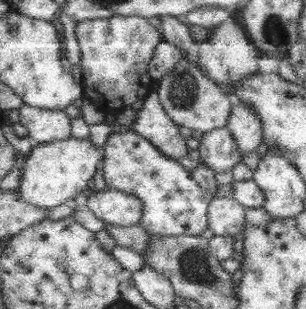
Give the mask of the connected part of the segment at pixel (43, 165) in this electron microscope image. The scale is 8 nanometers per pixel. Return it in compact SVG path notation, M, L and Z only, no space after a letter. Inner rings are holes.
M71 136L67 140L39 143L25 158L17 189L33 205L45 208L64 205L92 183L103 160L103 151L91 139Z

